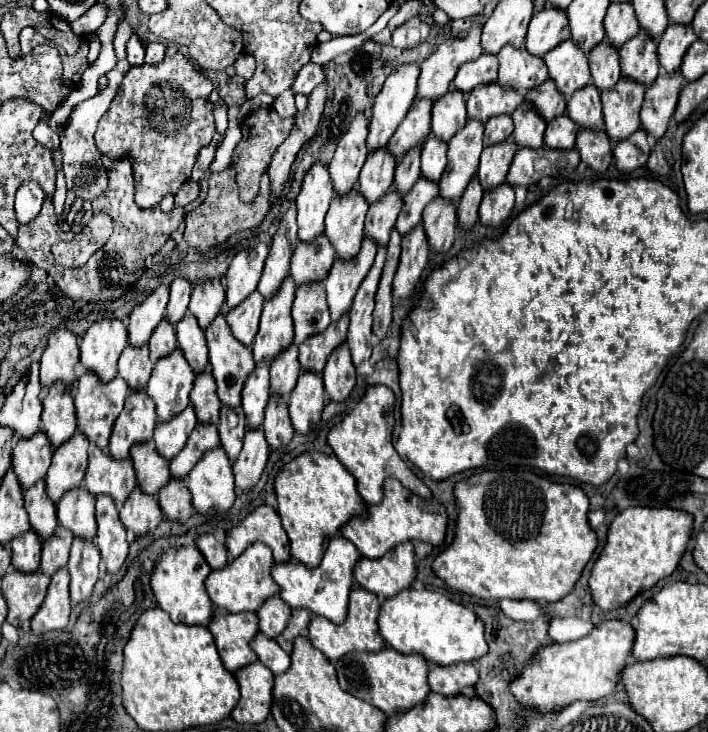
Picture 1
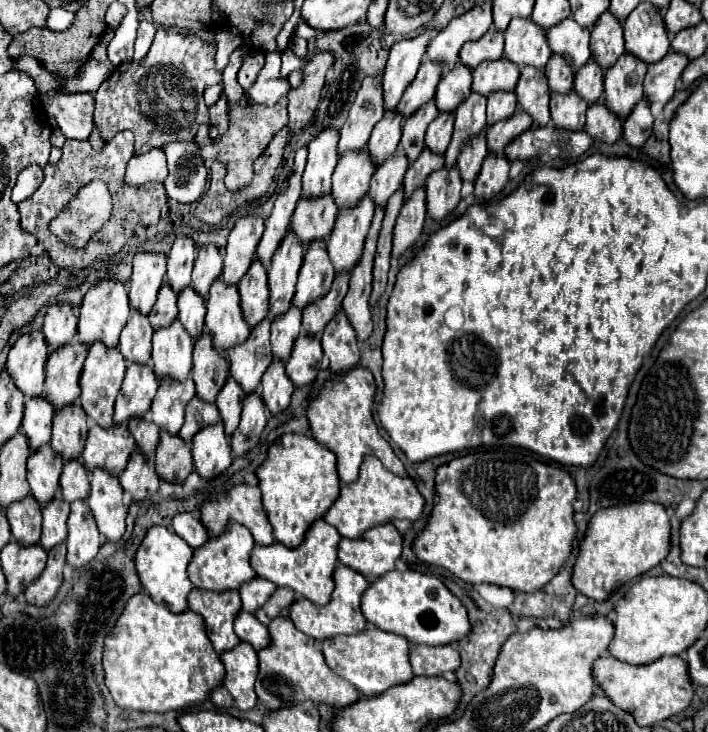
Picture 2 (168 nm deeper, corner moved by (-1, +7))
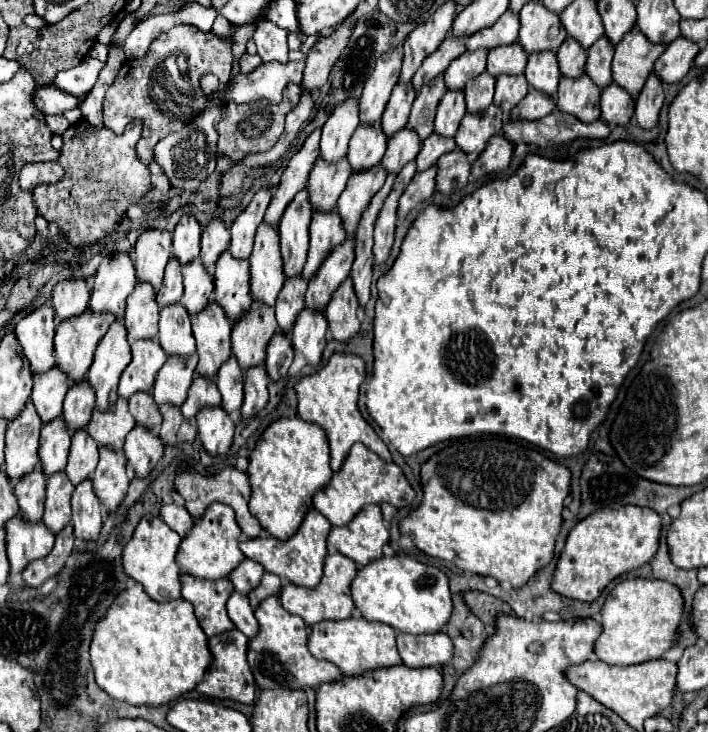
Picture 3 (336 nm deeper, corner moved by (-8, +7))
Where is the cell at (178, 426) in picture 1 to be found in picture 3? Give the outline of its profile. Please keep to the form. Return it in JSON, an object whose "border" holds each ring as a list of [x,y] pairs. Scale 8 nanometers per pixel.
{"border":[[[169,356],[163,368],[157,372],[151,390],[157,406],[161,404],[181,406],[193,382],[195,368],[197,368],[197,356],[187,356],[187,360],[179,360],[179,356]]]}

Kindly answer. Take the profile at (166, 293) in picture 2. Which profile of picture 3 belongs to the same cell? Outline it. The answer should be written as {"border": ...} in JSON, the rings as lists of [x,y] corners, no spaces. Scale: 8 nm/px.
{"border":[[[171,258],[167,262],[165,268],[165,278],[163,284],[157,292],[157,304],[159,306],[167,306],[167,304],[175,304],[179,302],[183,296],[183,278],[181,278],[181,266],[175,258]]]}

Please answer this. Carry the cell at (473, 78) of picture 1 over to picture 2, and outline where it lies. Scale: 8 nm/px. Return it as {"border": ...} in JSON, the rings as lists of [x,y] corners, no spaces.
{"border":[[[488,30],[482,40],[466,42],[460,50],[460,62],[468,68],[476,68],[484,60],[500,60],[504,52],[504,36],[500,32]]]}

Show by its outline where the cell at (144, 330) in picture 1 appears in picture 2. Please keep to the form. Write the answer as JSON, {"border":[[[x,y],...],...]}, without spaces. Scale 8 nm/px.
{"border":[[[136,254],[134,272],[130,280],[130,304],[132,312],[148,316],[156,304],[156,296],[166,276],[166,256],[162,254]]]}

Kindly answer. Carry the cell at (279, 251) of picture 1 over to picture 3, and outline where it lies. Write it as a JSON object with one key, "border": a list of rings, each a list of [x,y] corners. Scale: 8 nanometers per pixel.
{"border":[[[317,128],[309,134],[309,138],[301,146],[301,150],[289,160],[287,168],[283,170],[281,182],[275,188],[271,204],[267,206],[267,212],[265,212],[265,220],[269,224],[279,224],[279,220],[281,220],[287,204],[295,196],[295,192],[299,192],[307,186],[309,172],[311,172],[315,160],[319,158],[319,138],[321,138],[321,130]]]}

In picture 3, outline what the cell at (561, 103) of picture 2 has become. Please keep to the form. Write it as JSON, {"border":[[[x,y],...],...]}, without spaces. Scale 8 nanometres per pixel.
{"border":[[[561,76],[557,108],[567,114],[575,114],[581,122],[599,120],[599,96],[601,88],[595,88],[595,82],[589,76],[567,78]]]}

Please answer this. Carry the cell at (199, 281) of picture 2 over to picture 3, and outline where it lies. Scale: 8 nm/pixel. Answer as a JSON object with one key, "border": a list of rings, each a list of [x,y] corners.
{"border":[[[213,218],[201,230],[201,254],[199,260],[211,268],[215,266],[219,254],[229,246],[229,228],[223,224],[221,218]]]}

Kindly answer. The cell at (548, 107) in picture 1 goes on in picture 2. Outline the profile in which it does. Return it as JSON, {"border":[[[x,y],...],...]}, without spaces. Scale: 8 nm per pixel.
{"border":[[[552,56],[544,68],[544,74],[548,78],[548,86],[550,92],[560,92],[560,94],[568,94],[572,90],[572,82],[574,82],[574,74],[572,68],[566,64],[566,60],[562,56]]]}

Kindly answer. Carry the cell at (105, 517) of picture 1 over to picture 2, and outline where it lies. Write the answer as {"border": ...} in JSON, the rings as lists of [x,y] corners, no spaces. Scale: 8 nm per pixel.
{"border":[[[96,470],[90,482],[92,490],[88,496],[88,506],[94,512],[100,534],[106,542],[118,542],[126,532],[126,512],[124,492],[118,478],[104,470]]]}

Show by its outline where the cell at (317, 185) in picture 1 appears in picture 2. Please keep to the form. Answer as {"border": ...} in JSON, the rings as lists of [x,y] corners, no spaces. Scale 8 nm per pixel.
{"border":[[[334,128],[322,130],[308,144],[308,162],[302,176],[302,198],[314,200],[332,192],[332,172],[338,164],[338,132]]]}

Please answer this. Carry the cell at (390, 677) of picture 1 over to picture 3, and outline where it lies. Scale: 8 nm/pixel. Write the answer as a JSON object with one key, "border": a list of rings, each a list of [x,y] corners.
{"border":[[[353,614],[345,620],[323,620],[315,626],[309,626],[307,648],[317,658],[329,660],[349,676],[359,676],[367,670],[401,664],[399,652],[395,648],[395,630],[383,622],[371,622],[359,614]]]}

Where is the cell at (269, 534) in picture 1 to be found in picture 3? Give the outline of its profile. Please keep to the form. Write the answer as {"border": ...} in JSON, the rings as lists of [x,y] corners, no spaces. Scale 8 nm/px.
{"border":[[[177,468],[177,474],[175,474],[175,492],[183,496],[185,500],[185,508],[187,512],[193,516],[193,518],[199,518],[205,508],[211,504],[211,502],[221,502],[221,504],[227,504],[233,508],[235,512],[235,518],[237,518],[237,524],[241,528],[241,532],[247,536],[247,538],[255,538],[261,534],[261,526],[257,522],[257,518],[253,518],[249,514],[249,494],[251,494],[251,486],[247,482],[247,474],[237,470],[237,468],[223,468],[221,472],[213,474],[213,476],[203,476],[199,474],[197,470],[193,468]]]}

